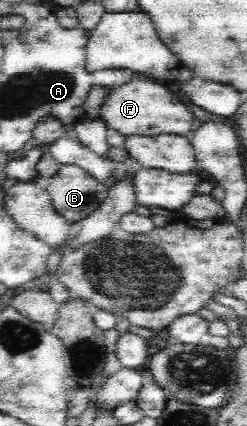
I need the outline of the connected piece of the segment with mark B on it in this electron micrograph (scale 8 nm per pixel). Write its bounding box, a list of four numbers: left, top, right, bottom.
[43,166,108,226]

